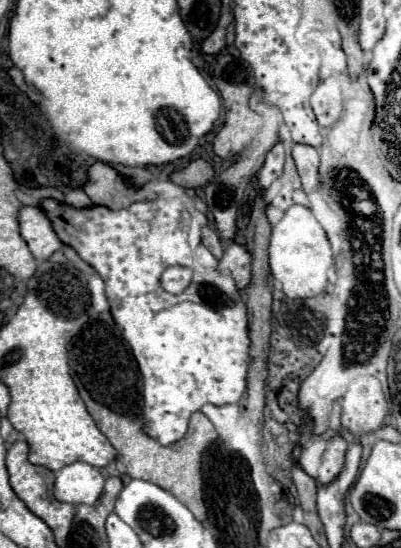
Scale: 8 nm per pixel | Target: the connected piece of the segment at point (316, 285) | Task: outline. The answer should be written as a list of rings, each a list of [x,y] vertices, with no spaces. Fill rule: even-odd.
[[[291,206],[281,222],[273,228],[269,242],[269,268],[275,280],[281,282],[287,298],[311,298],[323,292],[327,270],[333,264],[333,252],[323,226],[305,206]]]

